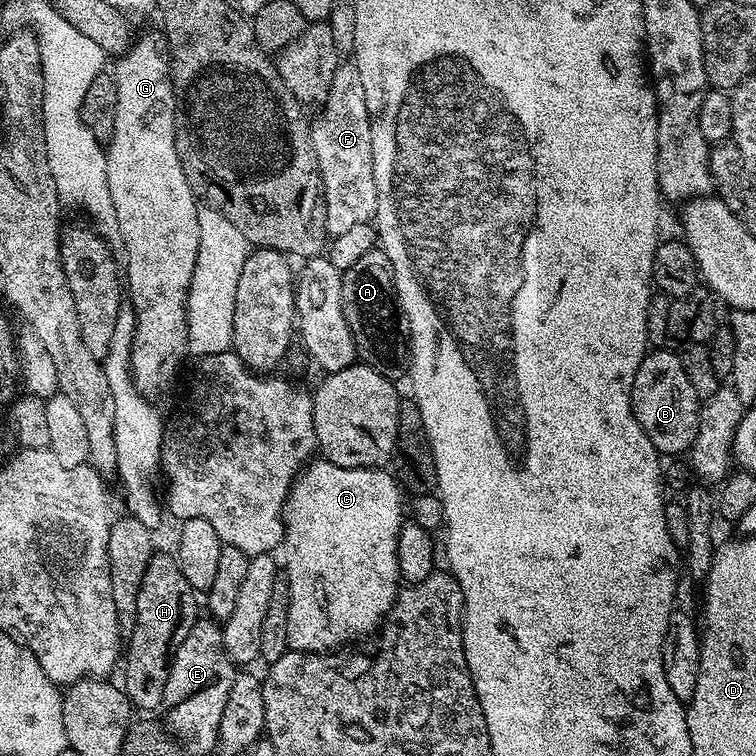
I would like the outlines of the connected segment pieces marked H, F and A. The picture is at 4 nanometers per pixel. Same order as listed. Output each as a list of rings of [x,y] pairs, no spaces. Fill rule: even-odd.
[[[153,555],[151,559],[145,563],[140,576],[140,588],[135,589],[136,593],[136,625],[132,628],[130,639],[126,644],[126,656],[128,652],[128,673],[124,676],[122,687],[128,693],[129,700],[132,701],[133,709],[144,712],[152,712],[158,709],[164,703],[164,691],[166,690],[166,682],[168,681],[168,669],[172,655],[178,650],[178,646],[182,646],[182,642],[186,638],[186,634],[190,634],[190,630],[195,626],[198,619],[196,613],[197,593],[192,591],[190,582],[186,582],[186,578],[182,574],[182,570],[175,562],[171,555],[159,556]]]
[[[355,67],[340,68],[331,73],[327,82],[326,112],[315,117],[311,125],[312,149],[316,152],[316,167],[320,170],[322,203],[326,209],[328,231],[333,237],[373,219],[376,214],[376,187],[372,173],[370,122],[366,102]]]
[[[372,246],[369,252],[364,252],[352,268],[344,268],[342,272],[342,310],[346,314],[346,322],[352,328],[352,337],[356,347],[359,363],[368,364],[378,374],[387,380],[399,381],[399,376],[410,368],[410,337],[407,323],[402,322],[400,305],[396,299],[396,286],[392,282],[392,263],[390,258],[378,246]]]

